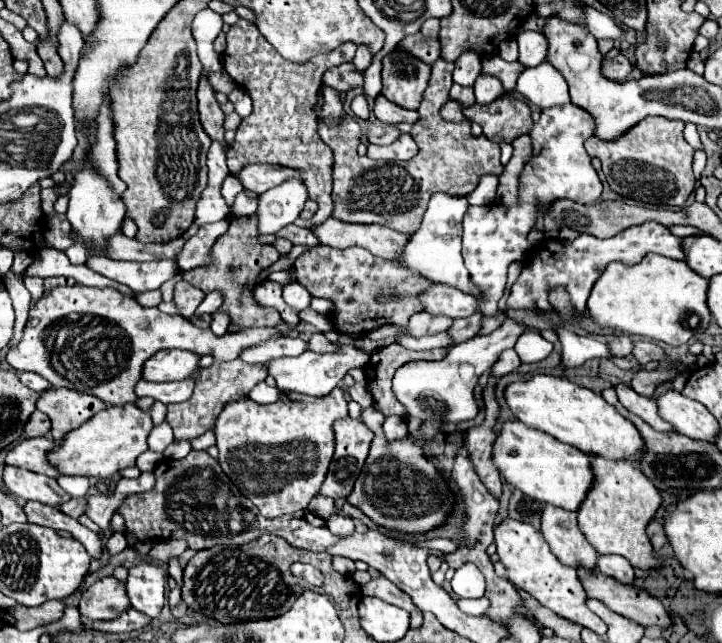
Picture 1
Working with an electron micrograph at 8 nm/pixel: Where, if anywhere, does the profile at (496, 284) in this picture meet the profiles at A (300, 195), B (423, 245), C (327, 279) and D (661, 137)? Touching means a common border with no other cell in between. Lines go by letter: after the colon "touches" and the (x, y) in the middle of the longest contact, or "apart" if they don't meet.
A: apart
B: touches (464, 265)
C: touches (418, 294)
D: touches (584, 146)

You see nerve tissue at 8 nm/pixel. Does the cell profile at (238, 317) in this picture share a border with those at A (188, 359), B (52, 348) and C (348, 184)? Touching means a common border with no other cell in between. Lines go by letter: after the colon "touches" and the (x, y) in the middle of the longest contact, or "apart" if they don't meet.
A: apart
B: touches (256, 326)
C: apart

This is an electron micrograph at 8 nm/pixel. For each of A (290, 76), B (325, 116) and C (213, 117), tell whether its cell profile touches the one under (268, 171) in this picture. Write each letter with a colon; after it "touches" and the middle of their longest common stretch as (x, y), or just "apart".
A: touches (263, 163)
B: apart
C: apart

